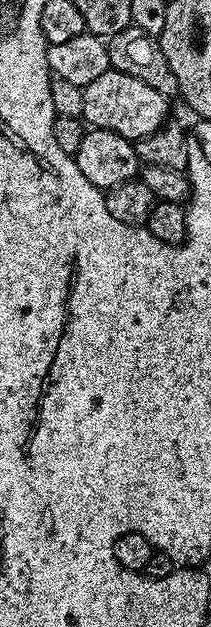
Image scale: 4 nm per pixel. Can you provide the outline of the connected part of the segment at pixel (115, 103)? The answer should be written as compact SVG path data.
M110 69L97 76L93 84L83 87L82 121L96 130L117 132L117 136L138 140L147 138L165 125L169 118L167 106L169 99L161 96L157 88L149 88L145 80L137 80L137 76Z

